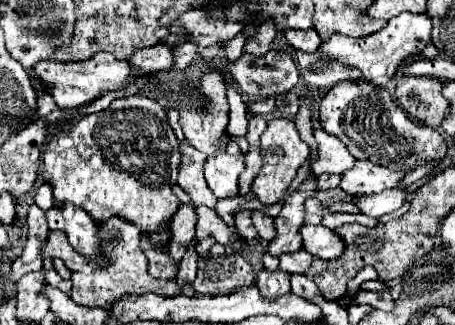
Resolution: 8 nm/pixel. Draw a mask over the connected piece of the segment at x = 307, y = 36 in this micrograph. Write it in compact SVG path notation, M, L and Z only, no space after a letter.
M308 28L308 30L292 30L292 32L286 32L284 34L286 40L290 42L290 46L294 50L300 50L300 52L316 52L320 48L320 38L316 36L316 30Z

